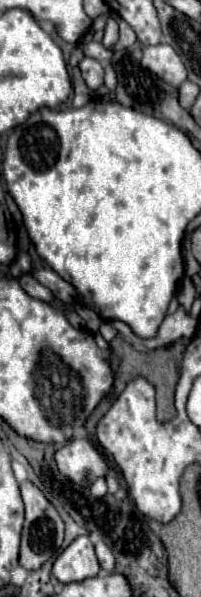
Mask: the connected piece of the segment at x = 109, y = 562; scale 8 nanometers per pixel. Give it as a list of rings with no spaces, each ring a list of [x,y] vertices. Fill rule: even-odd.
[[[104,540],[96,542],[96,556],[98,556],[98,560],[100,560],[102,570],[108,570],[108,572],[114,570],[114,562],[116,562],[116,560],[114,560],[114,554],[112,554],[112,550],[106,546]]]

